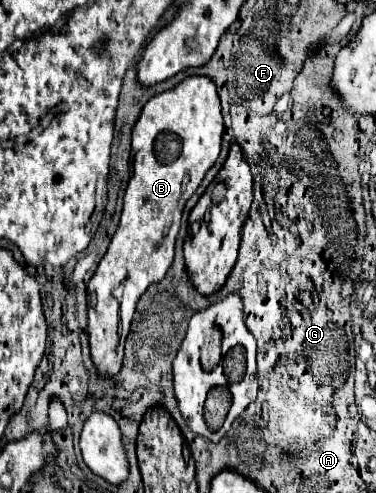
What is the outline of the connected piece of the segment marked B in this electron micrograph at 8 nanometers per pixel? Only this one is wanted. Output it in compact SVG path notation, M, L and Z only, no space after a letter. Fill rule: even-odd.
M185 77L175 89L169 89L169 91L163 91L151 97L139 121L135 123L133 143L131 143L133 145L131 179L129 179L129 185L123 197L123 213L121 213L119 229L111 237L107 253L103 255L97 271L87 283L87 335L89 335L89 351L91 351L93 365L97 369L97 375L109 375L109 377L117 375L121 369L121 359L123 359L123 355L117 355L115 351L119 345L119 335L117 335L119 301L111 295L111 289L125 281L125 297L123 297L121 307L125 309L125 333L127 333L139 297L145 293L145 289L151 283L161 281L173 263L175 237L177 237L179 223L181 223L181 211L187 199L193 195L193 191L203 181L205 173L215 165L219 151L221 151L221 135L223 135L221 103L219 103L217 87L209 77ZM185 177L189 177L187 187L183 187Z

